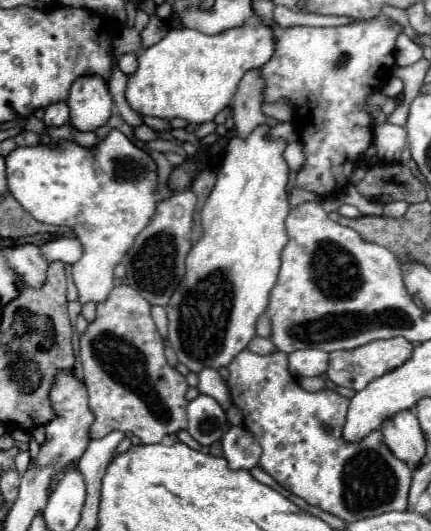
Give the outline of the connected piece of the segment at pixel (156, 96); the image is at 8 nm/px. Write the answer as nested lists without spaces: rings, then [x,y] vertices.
[[[241,26],[215,36],[191,28],[171,28],[165,38],[137,54],[137,70],[129,74],[125,98],[143,116],[185,118],[191,124],[213,120],[237,90],[241,76],[251,68],[261,68],[275,50],[273,32],[267,26]]]

